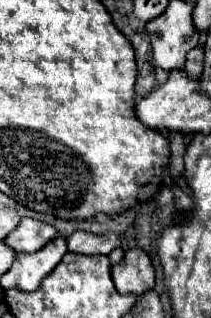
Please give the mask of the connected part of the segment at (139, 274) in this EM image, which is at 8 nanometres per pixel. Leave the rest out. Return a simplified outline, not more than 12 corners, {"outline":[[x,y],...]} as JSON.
{"outline":[[127,249],[111,269],[119,293],[155,287],[155,269],[143,249]]}

